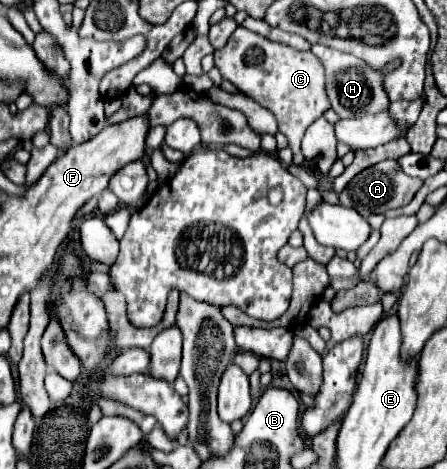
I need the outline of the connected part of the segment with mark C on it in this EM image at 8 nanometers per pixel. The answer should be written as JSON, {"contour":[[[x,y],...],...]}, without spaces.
{"contour":[[[238,26],[226,46],[214,52],[214,64],[224,80],[232,82],[240,92],[248,94],[276,116],[278,128],[288,138],[290,150],[294,152],[294,162],[302,164],[304,156],[300,152],[300,140],[306,128],[330,108],[324,66],[318,58],[312,52],[294,50]]]}

